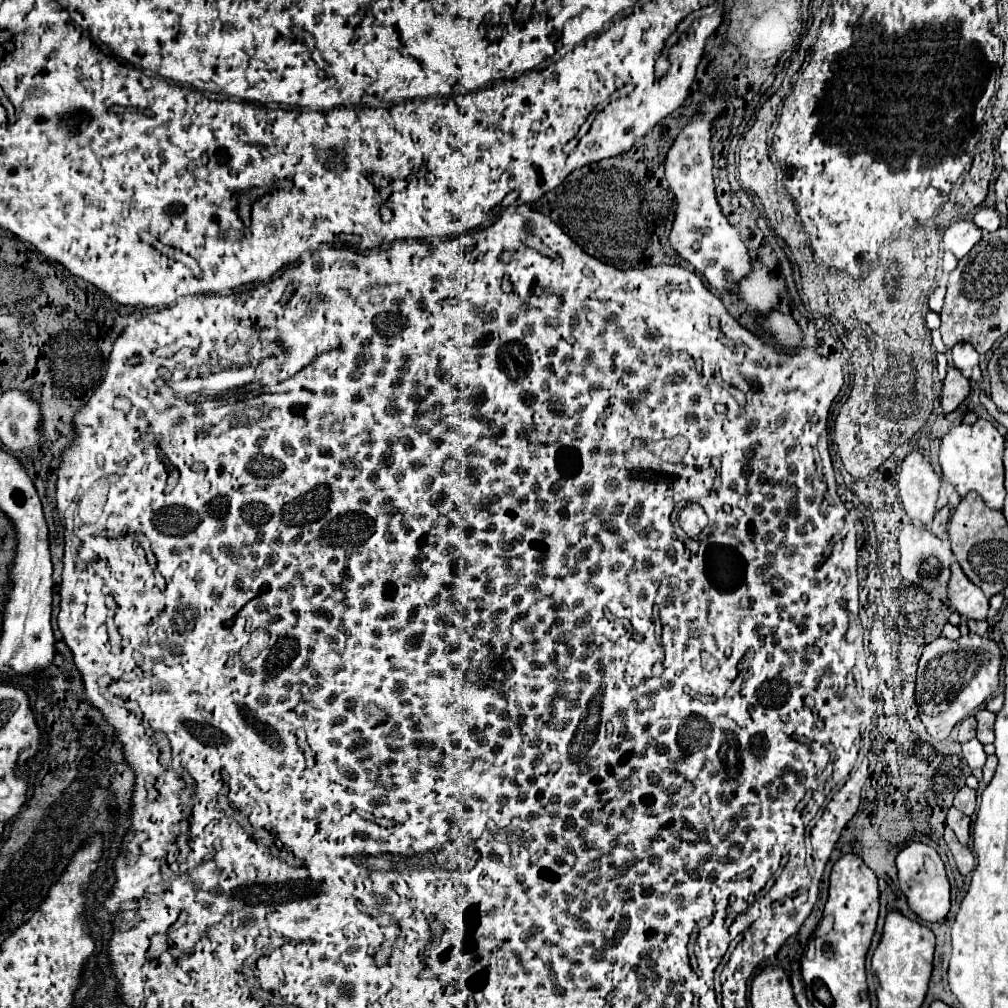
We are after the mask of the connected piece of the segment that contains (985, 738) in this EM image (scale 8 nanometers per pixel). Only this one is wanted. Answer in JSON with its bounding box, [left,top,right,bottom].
[976,709,996,745]

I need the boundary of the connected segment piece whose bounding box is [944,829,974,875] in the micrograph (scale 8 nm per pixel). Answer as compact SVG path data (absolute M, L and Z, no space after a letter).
M952 829L944 831L944 841L946 841L946 845L948 845L948 849L950 849L952 857L954 857L954 863L956 863L956 869L960 871L960 875L968 875L974 869L972 851L956 841L956 835L952 833Z

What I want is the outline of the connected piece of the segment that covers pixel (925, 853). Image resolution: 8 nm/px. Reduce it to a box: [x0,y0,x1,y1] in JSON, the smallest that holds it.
[896,843,950,923]

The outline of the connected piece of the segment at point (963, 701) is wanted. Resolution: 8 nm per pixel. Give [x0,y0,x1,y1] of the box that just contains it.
[916,633,1000,741]

